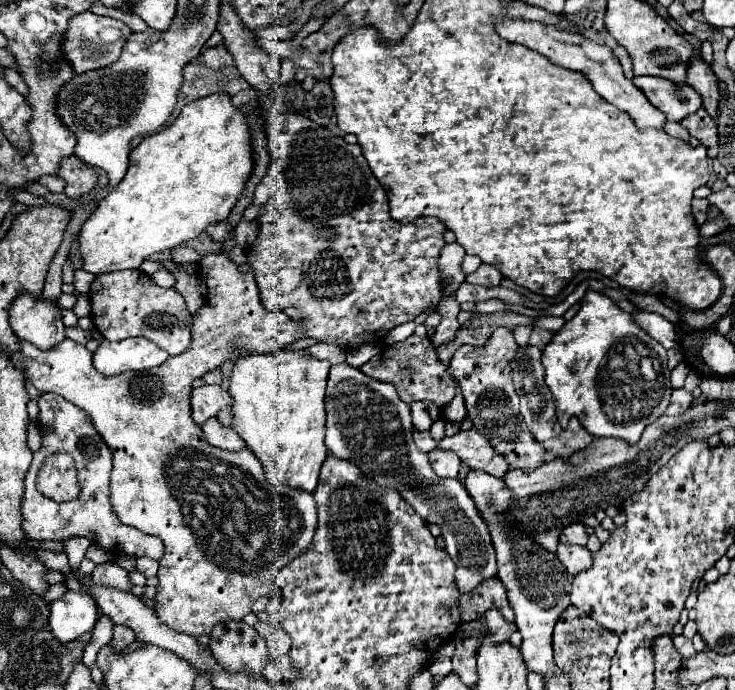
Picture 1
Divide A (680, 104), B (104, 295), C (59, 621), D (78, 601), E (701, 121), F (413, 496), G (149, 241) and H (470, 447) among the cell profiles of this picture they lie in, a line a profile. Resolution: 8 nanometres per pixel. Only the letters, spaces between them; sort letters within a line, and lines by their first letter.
A
B
C D
E
F
G
H

